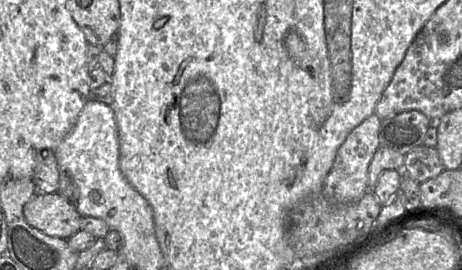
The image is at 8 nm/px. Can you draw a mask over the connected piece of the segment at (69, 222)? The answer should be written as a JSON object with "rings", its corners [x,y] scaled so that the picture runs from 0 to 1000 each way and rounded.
{"rings":[[[78,715],[50,767],[52,807],[91,863],[147,885],[175,848],[175,796],[128,715]]]}

